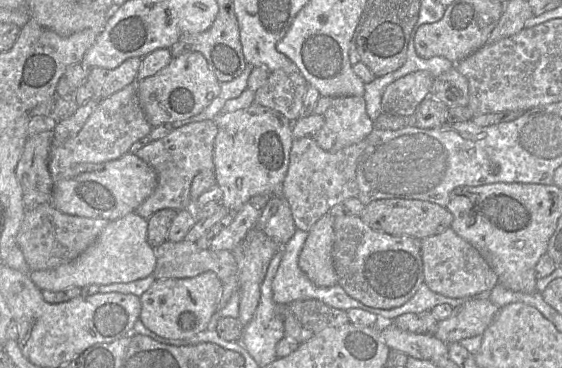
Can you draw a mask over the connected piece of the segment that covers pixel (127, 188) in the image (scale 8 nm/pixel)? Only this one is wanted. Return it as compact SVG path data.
M134 153L103 163L85 163L63 172L56 180L52 204L68 215L114 221L135 212L157 186L154 169Z

